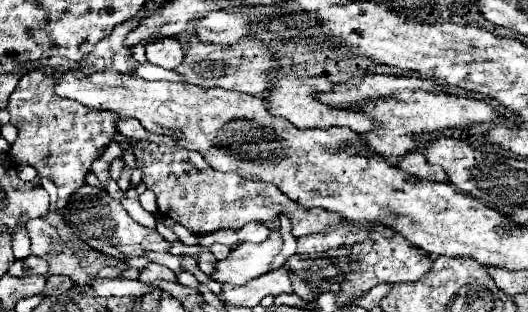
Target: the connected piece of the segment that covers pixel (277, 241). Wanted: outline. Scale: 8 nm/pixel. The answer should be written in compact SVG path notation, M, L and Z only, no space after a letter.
M272 229L268 239L262 241L262 243L240 243L236 249L232 249L232 253L224 259L224 261L218 261L216 265L216 273L214 273L214 281L220 281L220 283L234 283L234 285L244 285L248 283L250 279L256 279L264 273L270 271L270 263L274 261L274 257L282 251L282 237L280 237L280 229Z

